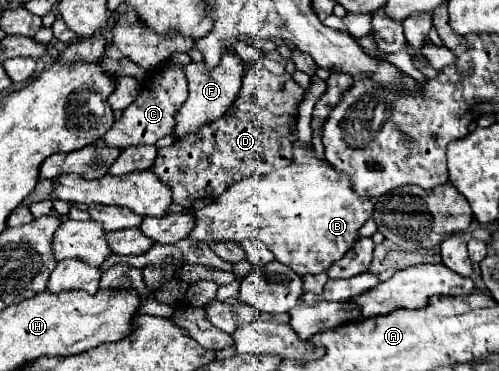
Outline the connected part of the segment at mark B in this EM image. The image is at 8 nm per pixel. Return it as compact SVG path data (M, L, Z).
M294 141L294 163L284 169L260 175L254 173L238 183L232 183L224 195L214 201L212 205L198 209L194 213L196 227L190 233L190 239L196 241L244 241L244 239L258 239L276 255L276 261L294 269L298 275L308 273L322 273L328 271L334 261L338 261L346 251L354 247L360 239L360 227L372 217L374 205L370 199L362 199L354 193L350 177L340 175L326 163L326 159L318 159L314 151L306 149L306 143Z

